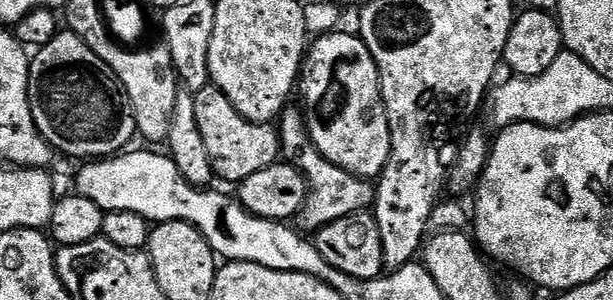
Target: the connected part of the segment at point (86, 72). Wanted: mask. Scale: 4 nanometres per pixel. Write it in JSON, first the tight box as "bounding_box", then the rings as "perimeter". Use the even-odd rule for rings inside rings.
{"bounding_box":[29,30,137,158],"perimeter":[[[69,30],[60,31],[36,52],[29,70],[29,110],[45,142],[67,156],[110,158],[122,153],[137,136],[133,106],[105,62],[92,56],[89,46]]]}

